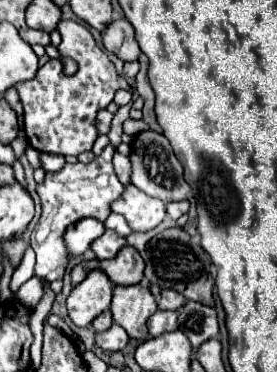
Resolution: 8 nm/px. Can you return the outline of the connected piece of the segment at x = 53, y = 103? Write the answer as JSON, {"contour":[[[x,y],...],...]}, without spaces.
{"contour":[[[60,21],[58,31],[62,35],[62,43],[58,45],[60,57],[74,59],[78,63],[78,71],[74,75],[66,75],[62,59],[50,59],[38,69],[38,75],[32,81],[16,83],[16,89],[24,105],[24,131],[28,143],[36,151],[66,157],[92,149],[98,135],[94,127],[96,111],[104,109],[118,89],[130,91],[132,87],[122,75],[118,75],[112,61],[98,49],[92,33],[84,25],[76,21]]]}

